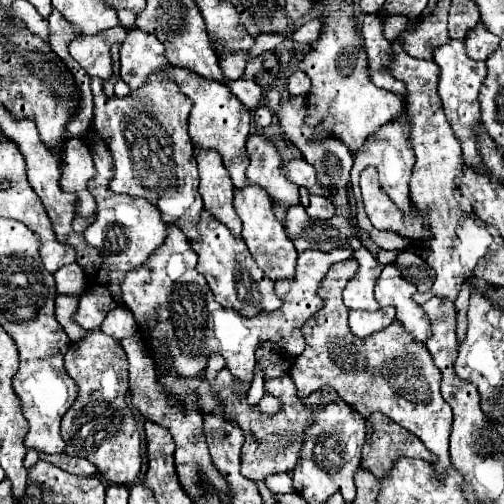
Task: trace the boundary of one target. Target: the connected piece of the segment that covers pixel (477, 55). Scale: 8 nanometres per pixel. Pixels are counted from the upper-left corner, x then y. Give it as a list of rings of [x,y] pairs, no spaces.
[[[480,22],[468,36],[466,36],[466,48],[468,48],[468,54],[474,58],[474,60],[486,60],[494,46],[498,46],[500,38],[490,34],[484,24]]]

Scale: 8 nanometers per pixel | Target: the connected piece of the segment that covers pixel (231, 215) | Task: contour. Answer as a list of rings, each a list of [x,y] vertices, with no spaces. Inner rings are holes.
[[[196,150],[194,156],[200,172],[200,196],[204,200],[204,210],[218,218],[218,222],[222,222],[238,238],[242,222],[232,206],[234,184],[222,164],[222,158],[214,150]]]

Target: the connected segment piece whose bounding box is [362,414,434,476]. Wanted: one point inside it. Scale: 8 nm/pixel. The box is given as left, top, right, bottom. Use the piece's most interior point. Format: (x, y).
(384, 439)

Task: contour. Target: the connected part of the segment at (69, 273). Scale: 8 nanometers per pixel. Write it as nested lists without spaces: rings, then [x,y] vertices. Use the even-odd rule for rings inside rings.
[[[76,262],[62,266],[54,274],[54,278],[56,278],[56,290],[62,296],[80,296],[86,290],[86,278]]]

